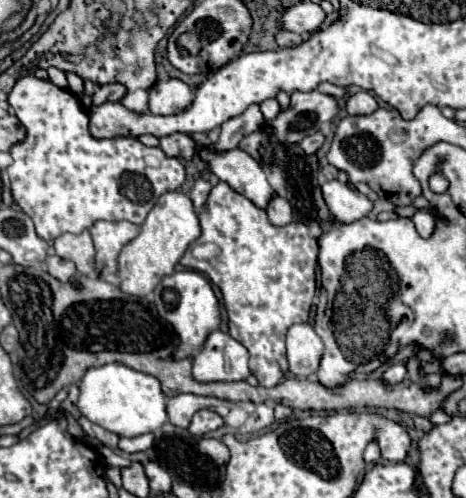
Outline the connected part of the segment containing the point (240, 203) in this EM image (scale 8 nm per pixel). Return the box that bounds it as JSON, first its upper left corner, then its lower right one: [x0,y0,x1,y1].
[180,182,318,388]

